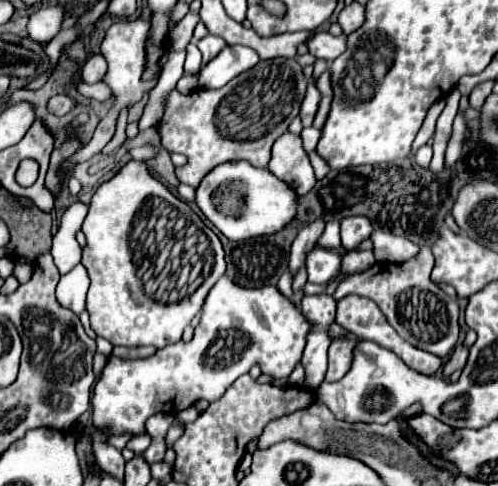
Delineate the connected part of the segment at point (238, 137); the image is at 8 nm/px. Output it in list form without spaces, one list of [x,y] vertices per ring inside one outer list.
[[[294,58],[260,60],[254,68],[218,90],[198,88],[188,96],[172,90],[164,100],[164,114],[154,128],[168,152],[180,152],[188,158],[188,164],[176,168],[178,180],[198,188],[198,182],[214,166],[230,160],[250,160],[254,166],[268,166],[272,144],[300,114],[304,96],[306,78]]]

